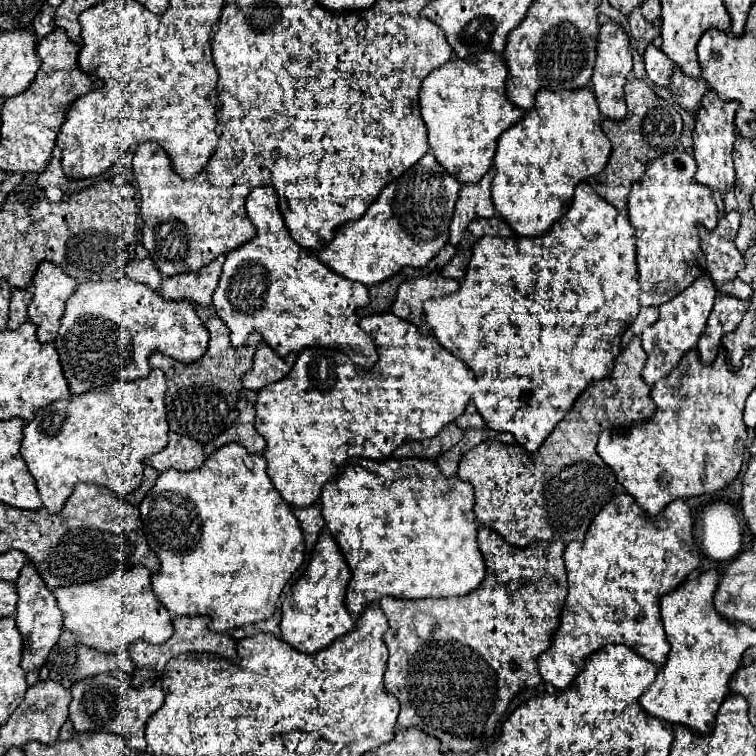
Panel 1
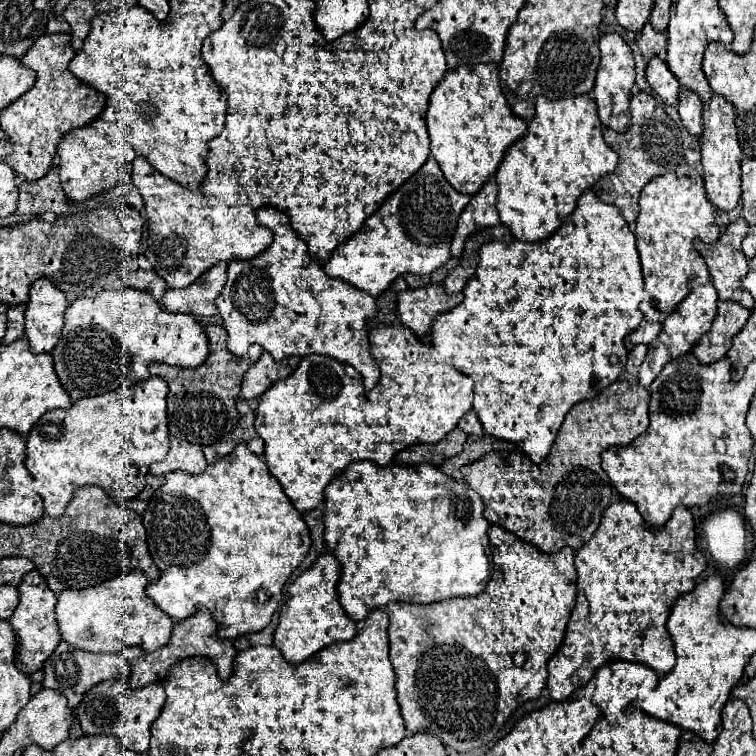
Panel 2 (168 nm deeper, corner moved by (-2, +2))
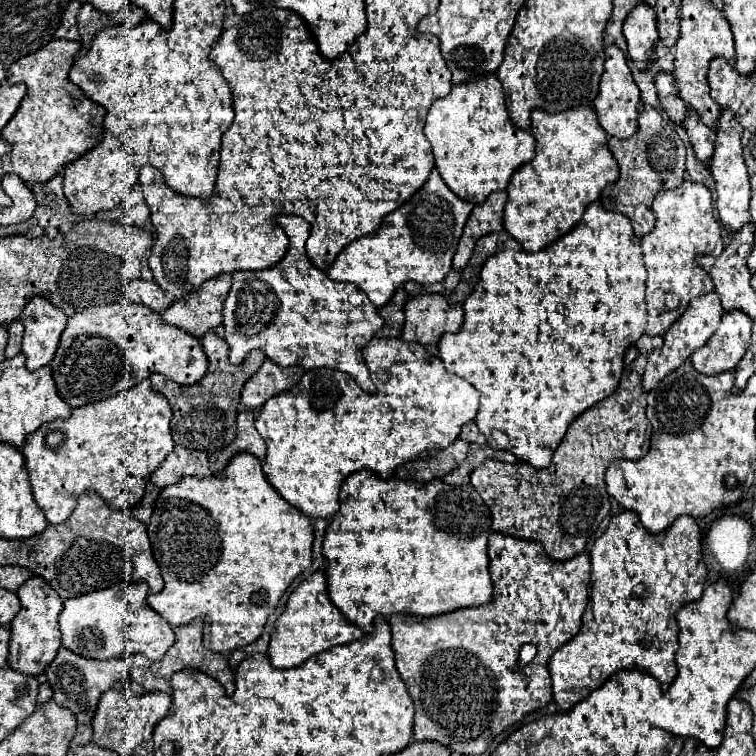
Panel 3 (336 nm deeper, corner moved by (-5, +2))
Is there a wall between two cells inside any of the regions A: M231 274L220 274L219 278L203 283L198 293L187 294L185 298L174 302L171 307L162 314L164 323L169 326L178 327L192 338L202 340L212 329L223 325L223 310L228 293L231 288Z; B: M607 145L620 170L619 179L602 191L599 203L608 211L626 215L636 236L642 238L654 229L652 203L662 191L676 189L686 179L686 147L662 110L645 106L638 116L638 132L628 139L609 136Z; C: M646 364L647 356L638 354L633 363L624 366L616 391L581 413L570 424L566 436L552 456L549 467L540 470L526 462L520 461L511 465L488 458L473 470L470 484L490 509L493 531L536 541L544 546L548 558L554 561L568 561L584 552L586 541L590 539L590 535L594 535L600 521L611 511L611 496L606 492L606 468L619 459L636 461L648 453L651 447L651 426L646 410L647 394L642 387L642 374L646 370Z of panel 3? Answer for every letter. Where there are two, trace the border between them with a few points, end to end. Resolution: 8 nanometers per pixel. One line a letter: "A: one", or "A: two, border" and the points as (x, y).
A: one
B: one
C: one

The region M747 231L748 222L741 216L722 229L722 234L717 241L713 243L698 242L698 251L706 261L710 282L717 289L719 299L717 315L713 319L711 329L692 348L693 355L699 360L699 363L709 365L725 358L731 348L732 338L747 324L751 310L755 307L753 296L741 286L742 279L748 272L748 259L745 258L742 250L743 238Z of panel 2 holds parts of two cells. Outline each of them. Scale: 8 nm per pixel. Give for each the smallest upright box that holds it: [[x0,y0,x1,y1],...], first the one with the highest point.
[[698,216,755,310],[692,300,751,365]]

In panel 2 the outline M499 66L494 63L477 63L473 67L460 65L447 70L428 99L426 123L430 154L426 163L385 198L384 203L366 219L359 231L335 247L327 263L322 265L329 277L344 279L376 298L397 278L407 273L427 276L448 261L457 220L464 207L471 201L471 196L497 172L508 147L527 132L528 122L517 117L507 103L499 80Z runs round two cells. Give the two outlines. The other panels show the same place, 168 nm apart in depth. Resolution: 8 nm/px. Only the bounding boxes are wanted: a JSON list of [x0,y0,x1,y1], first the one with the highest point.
[[426,63,527,193],[322,154,471,298]]

